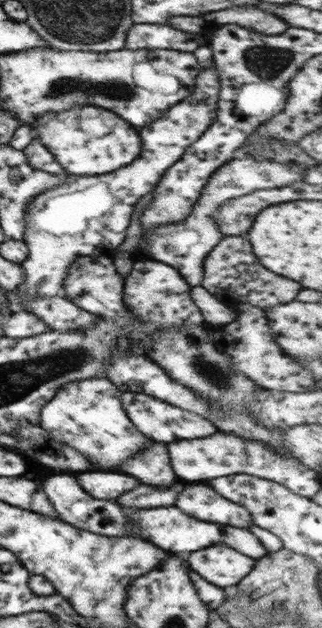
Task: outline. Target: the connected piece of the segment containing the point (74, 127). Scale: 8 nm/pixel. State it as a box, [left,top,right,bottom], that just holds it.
[33,104,140,175]

